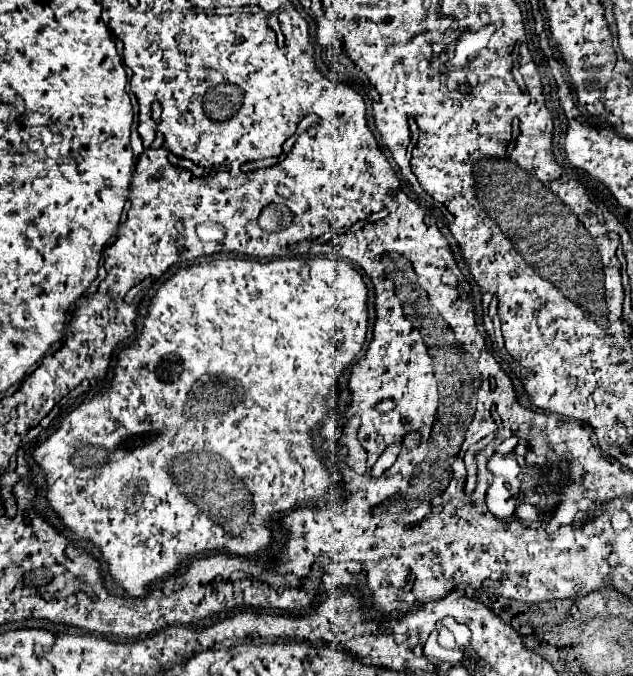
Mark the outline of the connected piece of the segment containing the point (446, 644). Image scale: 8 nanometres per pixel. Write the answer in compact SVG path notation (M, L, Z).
M443 627L433 632L438 632L438 644L440 644L442 648L460 648L456 645L452 632L450 632L447 628Z

